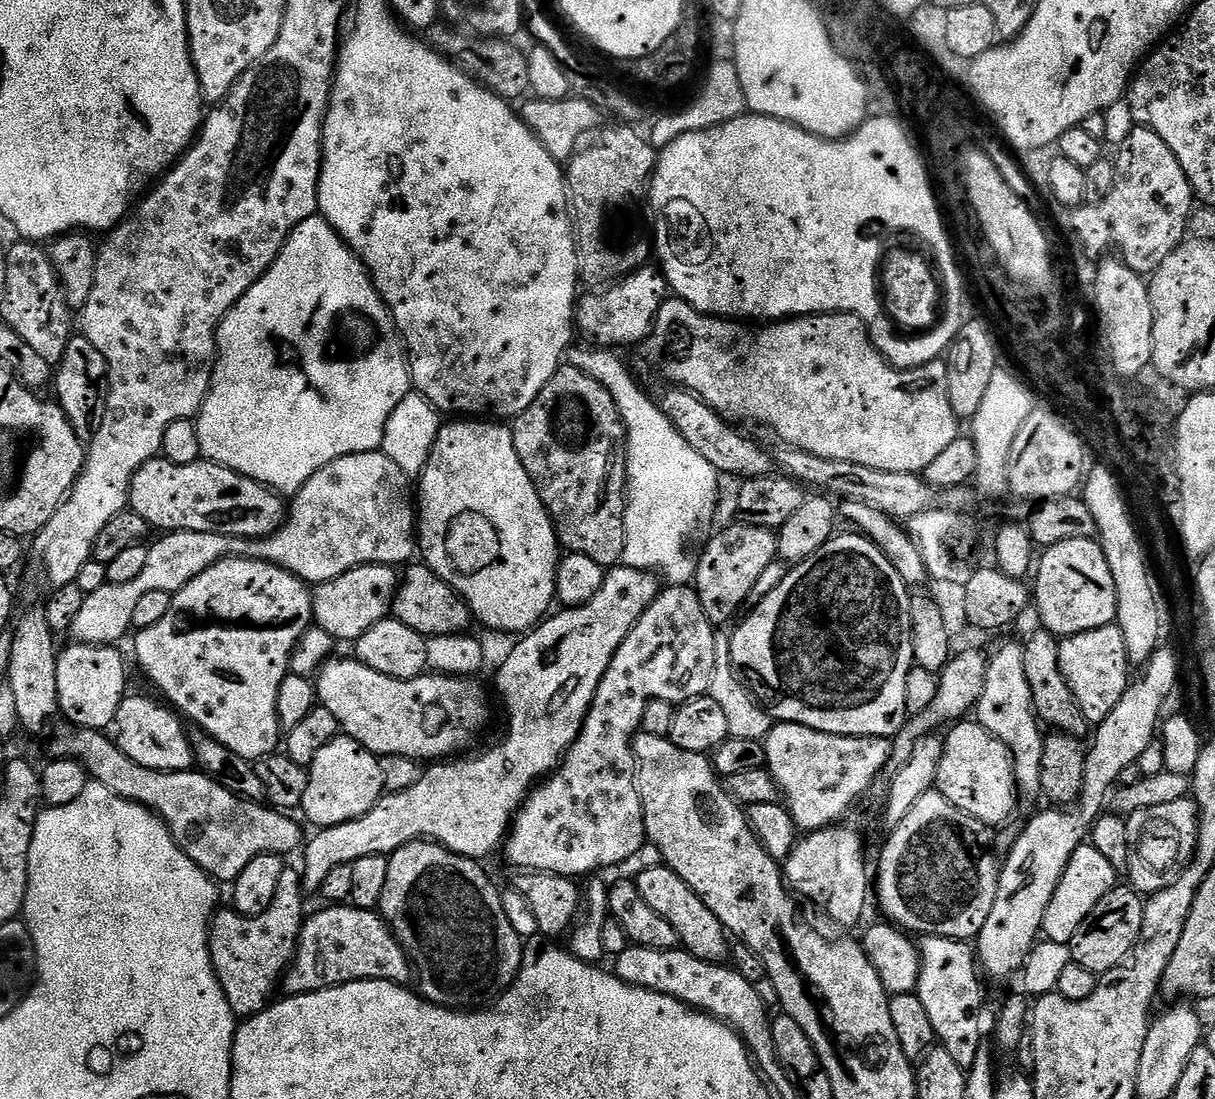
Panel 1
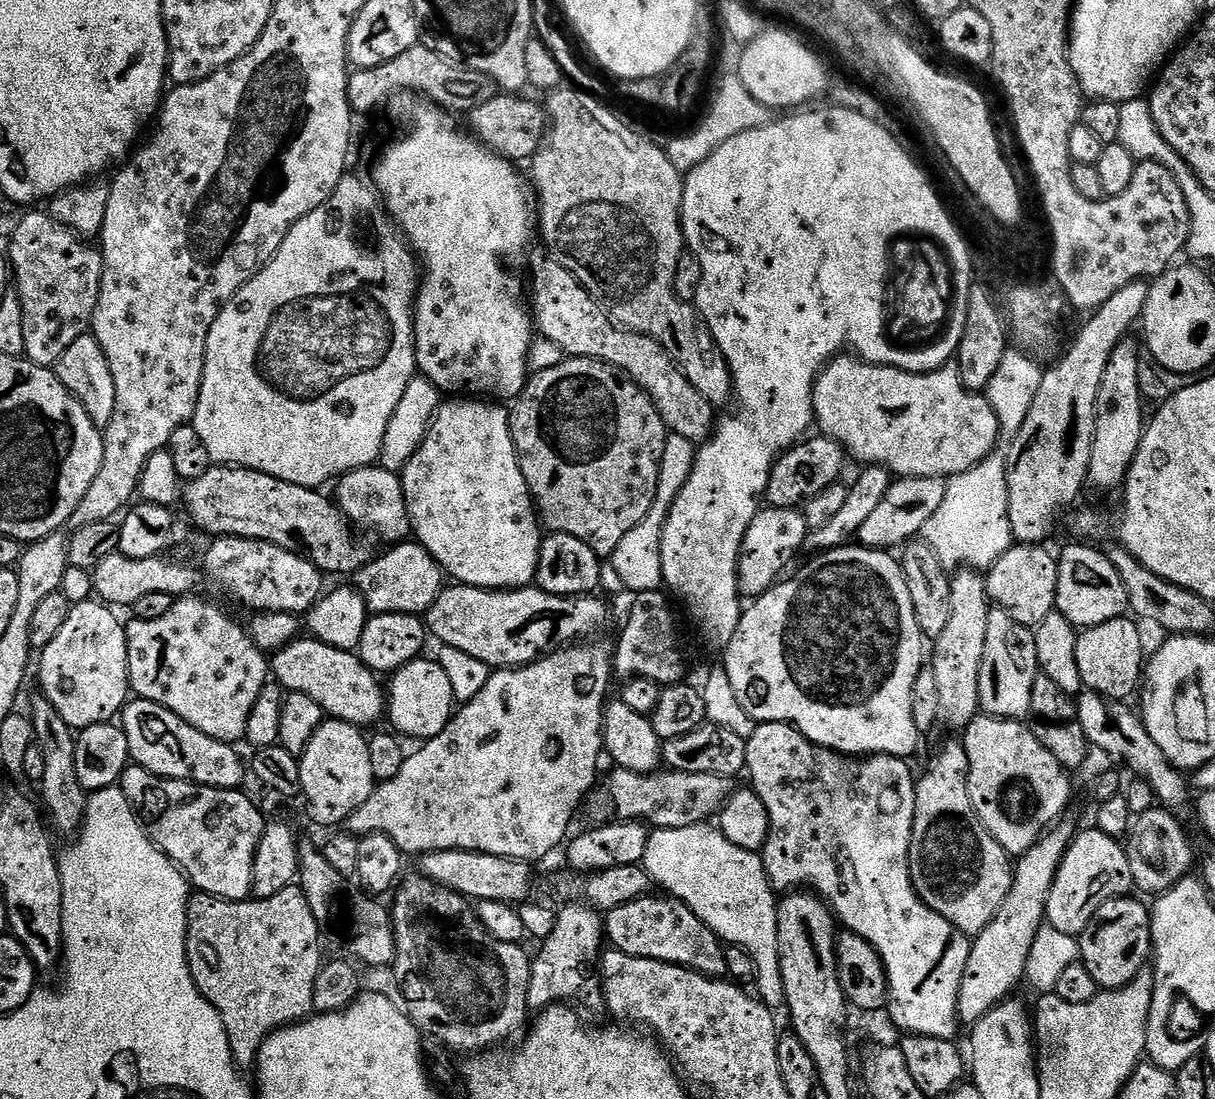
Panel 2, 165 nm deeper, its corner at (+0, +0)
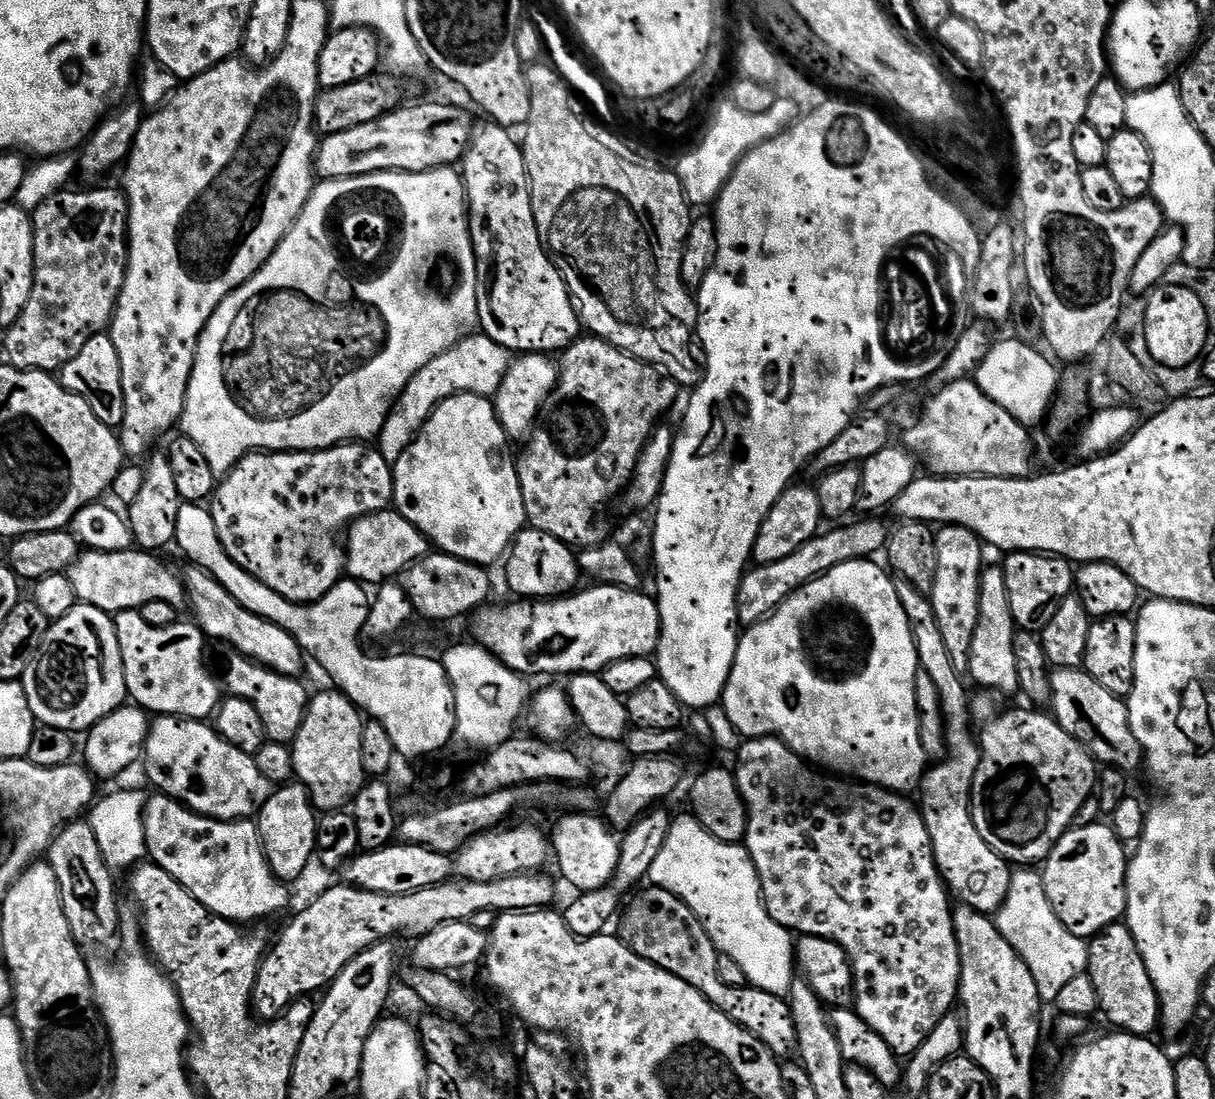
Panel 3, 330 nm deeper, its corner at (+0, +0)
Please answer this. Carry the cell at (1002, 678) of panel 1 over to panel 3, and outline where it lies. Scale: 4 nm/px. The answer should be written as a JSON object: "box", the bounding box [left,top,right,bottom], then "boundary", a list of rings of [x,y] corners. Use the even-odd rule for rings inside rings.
{"box":[967,567,1020,692],"boundary":[[[985,567],[980,573],[978,594],[978,626],[974,630],[974,642],[970,642],[967,675],[973,685],[981,684],[992,692],[1020,692],[1018,662],[1014,662],[1014,638],[1017,626],[1010,610],[1010,594],[1006,594],[1006,578],[1003,567]]]}

